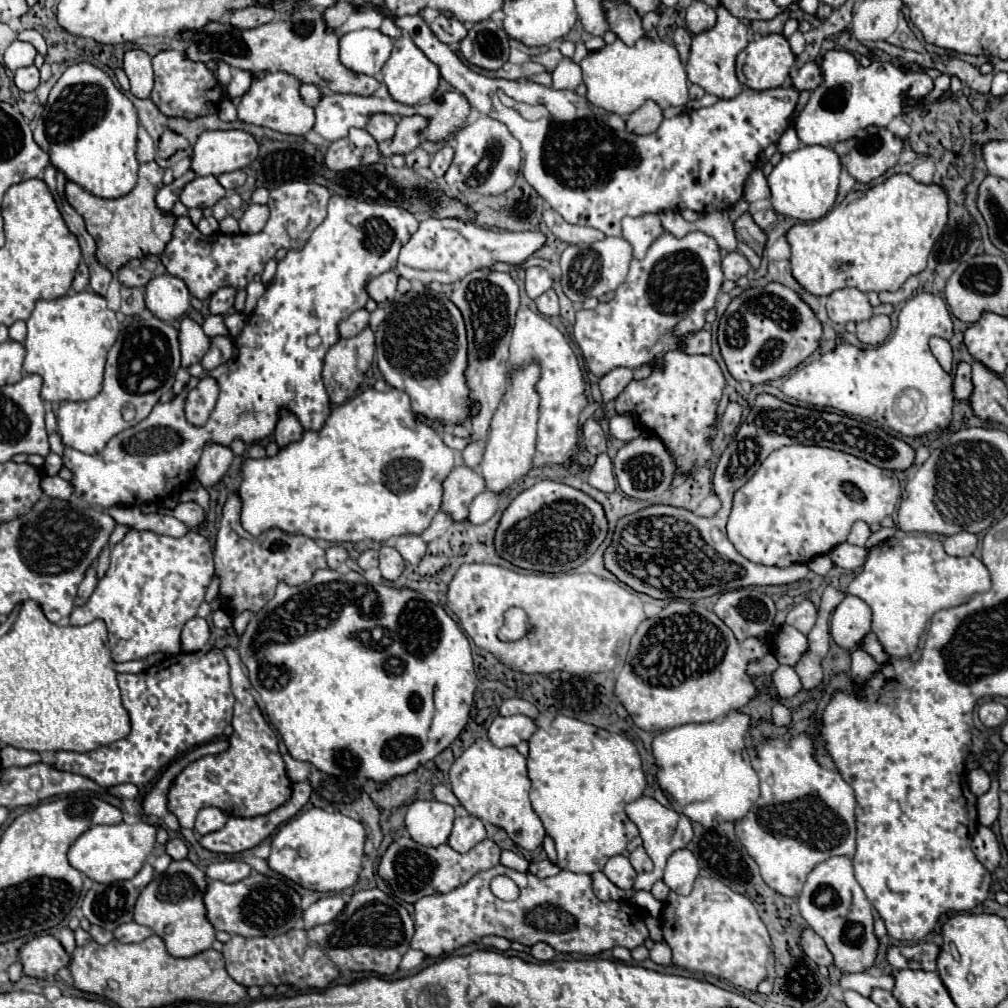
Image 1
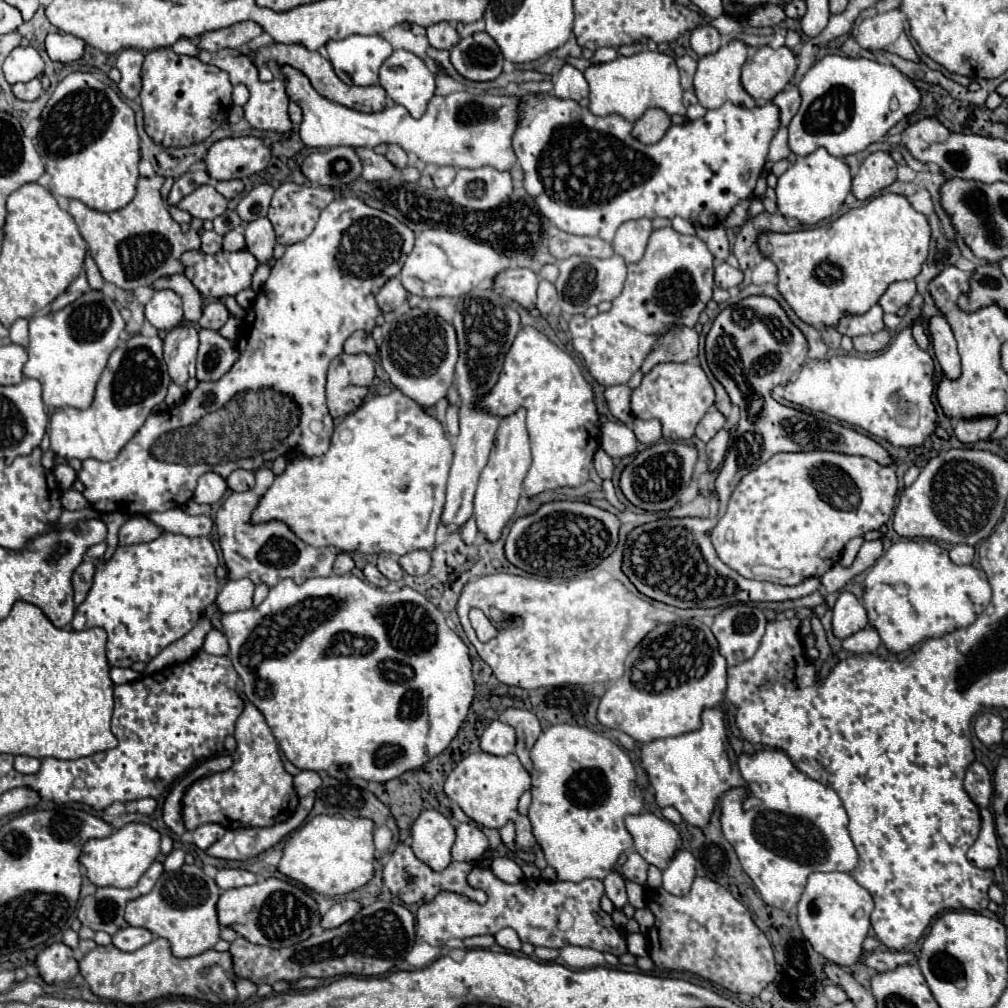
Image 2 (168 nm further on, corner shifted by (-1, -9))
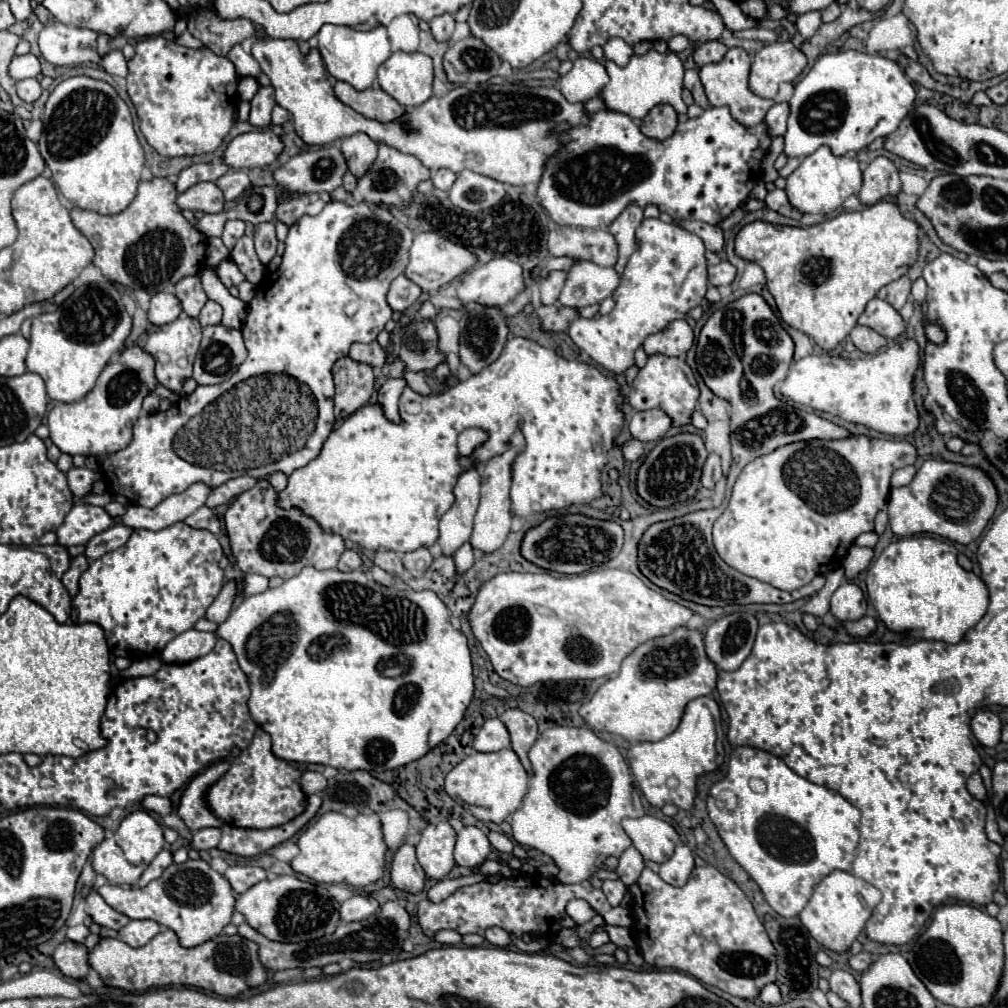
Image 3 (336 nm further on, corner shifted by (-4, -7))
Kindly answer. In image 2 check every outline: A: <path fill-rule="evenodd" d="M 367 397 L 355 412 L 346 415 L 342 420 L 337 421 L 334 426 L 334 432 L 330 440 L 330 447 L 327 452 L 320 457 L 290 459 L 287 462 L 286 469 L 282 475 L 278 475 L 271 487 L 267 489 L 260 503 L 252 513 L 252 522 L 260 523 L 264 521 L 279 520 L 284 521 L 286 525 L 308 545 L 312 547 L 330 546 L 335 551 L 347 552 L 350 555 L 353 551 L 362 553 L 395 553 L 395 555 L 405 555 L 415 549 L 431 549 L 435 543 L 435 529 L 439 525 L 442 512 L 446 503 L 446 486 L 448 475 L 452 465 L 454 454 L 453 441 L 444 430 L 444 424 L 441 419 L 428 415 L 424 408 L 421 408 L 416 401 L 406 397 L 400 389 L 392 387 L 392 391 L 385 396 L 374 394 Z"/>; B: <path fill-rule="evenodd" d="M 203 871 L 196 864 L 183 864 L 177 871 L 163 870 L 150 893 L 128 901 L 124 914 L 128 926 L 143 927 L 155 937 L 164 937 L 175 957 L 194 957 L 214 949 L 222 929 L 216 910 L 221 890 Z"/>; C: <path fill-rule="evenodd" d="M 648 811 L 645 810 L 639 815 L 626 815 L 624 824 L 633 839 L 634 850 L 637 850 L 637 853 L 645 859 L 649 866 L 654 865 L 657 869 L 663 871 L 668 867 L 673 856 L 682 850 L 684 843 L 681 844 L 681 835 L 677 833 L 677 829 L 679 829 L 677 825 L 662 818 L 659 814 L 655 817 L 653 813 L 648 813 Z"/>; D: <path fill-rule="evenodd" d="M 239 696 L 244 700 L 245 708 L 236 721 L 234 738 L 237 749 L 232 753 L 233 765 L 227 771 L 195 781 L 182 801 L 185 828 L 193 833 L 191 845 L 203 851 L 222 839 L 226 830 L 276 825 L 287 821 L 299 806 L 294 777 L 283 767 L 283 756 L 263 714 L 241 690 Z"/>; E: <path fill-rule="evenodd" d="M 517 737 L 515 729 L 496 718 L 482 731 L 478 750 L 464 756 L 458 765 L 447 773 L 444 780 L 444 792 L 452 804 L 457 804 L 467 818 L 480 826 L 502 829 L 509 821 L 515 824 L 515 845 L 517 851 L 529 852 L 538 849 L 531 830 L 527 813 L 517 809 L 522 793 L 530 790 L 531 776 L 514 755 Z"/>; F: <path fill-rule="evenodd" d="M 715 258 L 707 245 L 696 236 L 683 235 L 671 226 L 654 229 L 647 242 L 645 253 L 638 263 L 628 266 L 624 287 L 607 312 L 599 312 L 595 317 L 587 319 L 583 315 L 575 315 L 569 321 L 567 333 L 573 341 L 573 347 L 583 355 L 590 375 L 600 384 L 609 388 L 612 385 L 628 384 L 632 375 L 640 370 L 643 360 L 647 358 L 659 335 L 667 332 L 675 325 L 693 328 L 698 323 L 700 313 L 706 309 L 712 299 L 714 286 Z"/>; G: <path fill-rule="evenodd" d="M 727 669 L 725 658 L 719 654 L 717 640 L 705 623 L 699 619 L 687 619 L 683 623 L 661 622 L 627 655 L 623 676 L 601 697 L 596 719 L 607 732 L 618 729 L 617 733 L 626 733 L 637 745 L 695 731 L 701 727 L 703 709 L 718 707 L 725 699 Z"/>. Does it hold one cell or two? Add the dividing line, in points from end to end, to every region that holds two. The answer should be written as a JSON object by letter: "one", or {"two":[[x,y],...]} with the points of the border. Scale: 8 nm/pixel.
{"A":"one","B":"one","C":"one","D":{"two":[[225,830],[216,822],[204,822],[191,831]]},"E":{"two":[[479,749],[500,755],[513,753]]},"F":"one","G":"one"}

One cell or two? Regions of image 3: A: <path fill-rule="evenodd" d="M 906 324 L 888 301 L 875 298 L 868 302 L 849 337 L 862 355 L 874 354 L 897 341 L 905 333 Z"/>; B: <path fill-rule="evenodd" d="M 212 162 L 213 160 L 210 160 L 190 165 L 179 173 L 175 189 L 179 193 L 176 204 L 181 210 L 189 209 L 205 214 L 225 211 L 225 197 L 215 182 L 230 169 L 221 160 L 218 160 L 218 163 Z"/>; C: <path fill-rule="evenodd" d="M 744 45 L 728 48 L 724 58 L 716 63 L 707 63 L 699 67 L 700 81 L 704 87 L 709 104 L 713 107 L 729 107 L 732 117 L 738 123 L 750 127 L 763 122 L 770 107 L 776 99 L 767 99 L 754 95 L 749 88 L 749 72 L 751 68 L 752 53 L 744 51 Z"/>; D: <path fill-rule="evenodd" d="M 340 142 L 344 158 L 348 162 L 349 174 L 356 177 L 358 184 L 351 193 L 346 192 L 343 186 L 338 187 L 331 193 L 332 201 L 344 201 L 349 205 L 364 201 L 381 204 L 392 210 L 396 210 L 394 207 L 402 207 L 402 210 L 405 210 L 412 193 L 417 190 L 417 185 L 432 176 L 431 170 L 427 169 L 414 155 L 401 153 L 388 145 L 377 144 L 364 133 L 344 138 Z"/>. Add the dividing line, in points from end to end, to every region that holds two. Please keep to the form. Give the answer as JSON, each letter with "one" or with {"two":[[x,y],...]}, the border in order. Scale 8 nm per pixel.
{"A":{"two":[[857,324],[869,326],[891,341]]},"B":{"two":[[214,182],[208,180],[192,184],[179,194]]},"C":"one","D":{"two":[[379,144],[373,163],[362,176],[356,179]]}}

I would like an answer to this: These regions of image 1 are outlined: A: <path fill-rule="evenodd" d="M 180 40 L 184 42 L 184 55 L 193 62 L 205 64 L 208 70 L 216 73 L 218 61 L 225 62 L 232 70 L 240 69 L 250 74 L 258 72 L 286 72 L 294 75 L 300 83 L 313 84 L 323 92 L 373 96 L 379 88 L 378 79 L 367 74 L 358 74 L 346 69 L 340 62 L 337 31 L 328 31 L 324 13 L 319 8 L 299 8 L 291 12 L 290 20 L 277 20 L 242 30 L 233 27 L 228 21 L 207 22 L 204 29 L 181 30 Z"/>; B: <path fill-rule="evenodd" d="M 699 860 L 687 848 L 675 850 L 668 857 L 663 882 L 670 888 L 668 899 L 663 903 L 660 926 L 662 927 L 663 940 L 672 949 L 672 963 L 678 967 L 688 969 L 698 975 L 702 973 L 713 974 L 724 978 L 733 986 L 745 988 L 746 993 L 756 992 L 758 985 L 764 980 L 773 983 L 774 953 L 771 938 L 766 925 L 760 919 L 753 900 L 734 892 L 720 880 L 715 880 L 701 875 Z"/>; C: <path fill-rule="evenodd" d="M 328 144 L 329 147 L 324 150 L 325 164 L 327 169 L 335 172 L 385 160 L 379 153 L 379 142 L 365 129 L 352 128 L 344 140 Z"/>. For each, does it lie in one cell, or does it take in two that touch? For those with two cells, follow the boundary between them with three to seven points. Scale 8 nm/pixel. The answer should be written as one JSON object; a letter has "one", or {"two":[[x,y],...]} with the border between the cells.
{"A":"one","B":{"two":[[700,874],[694,880],[693,887],[687,894],[684,895],[671,891]]},"C":"one"}

